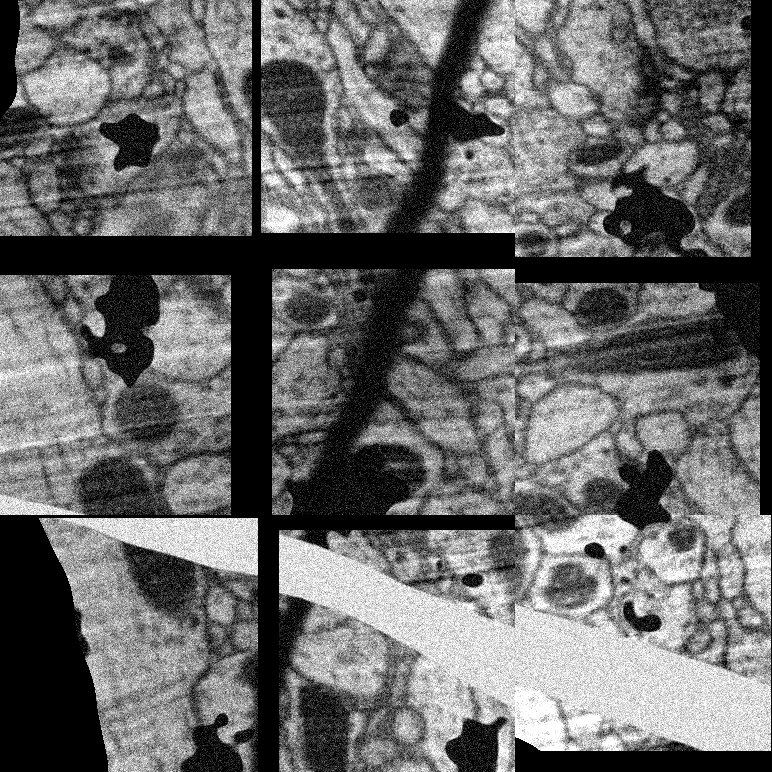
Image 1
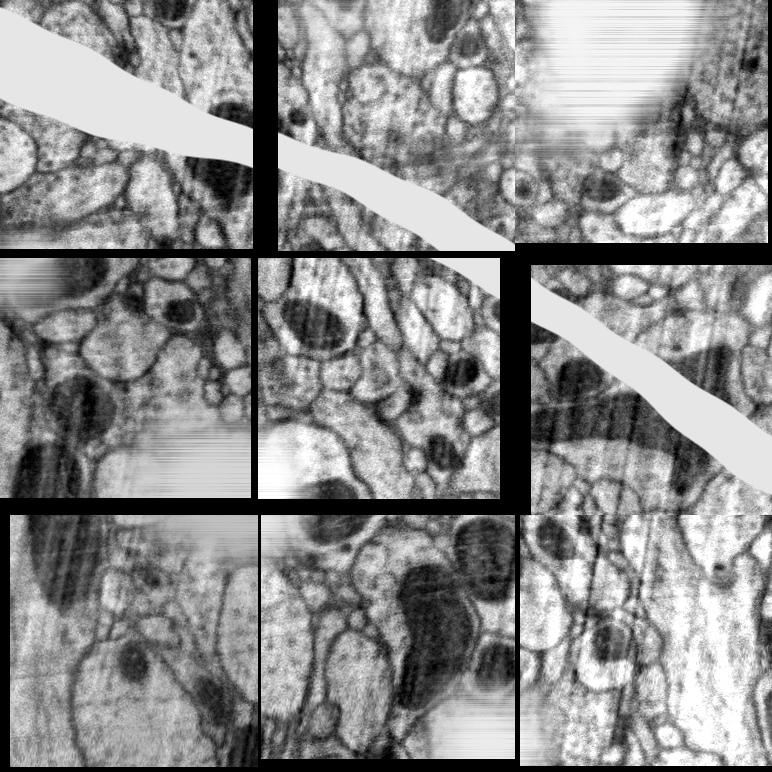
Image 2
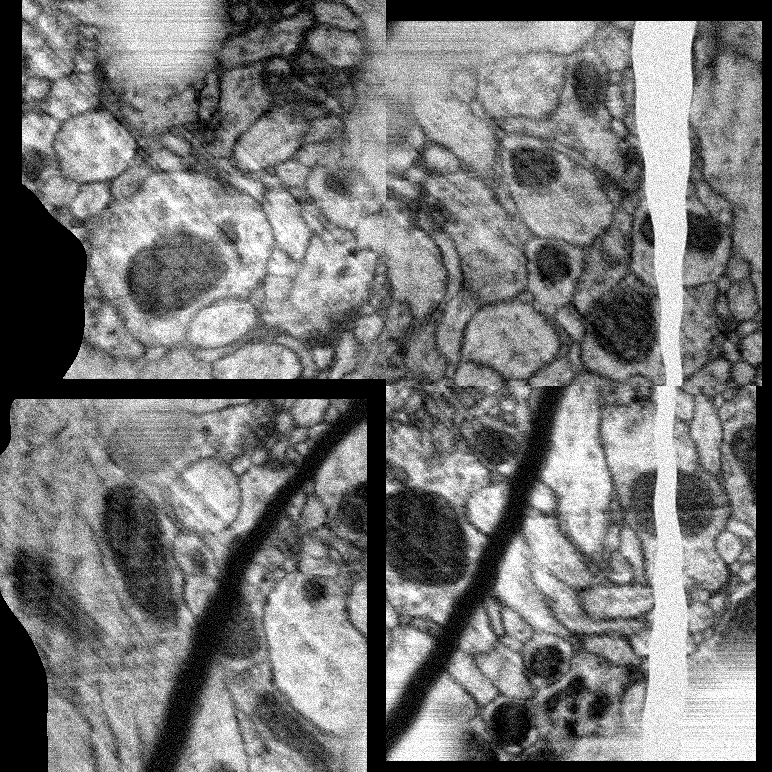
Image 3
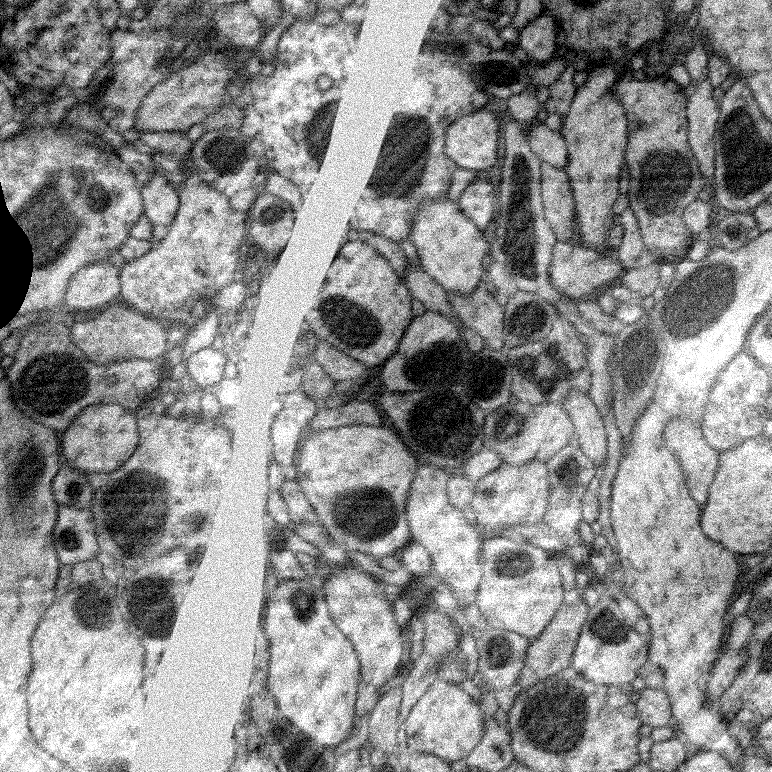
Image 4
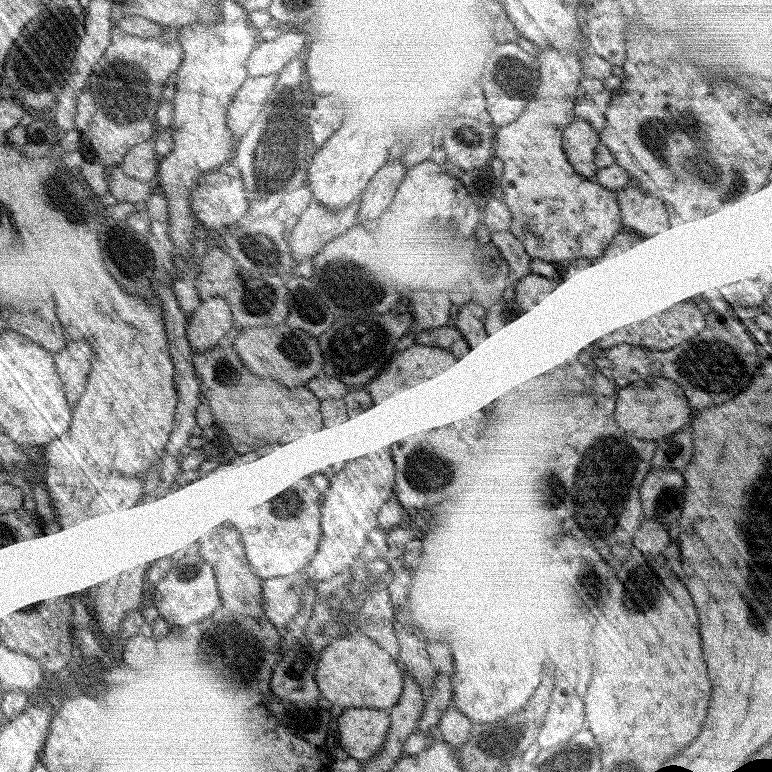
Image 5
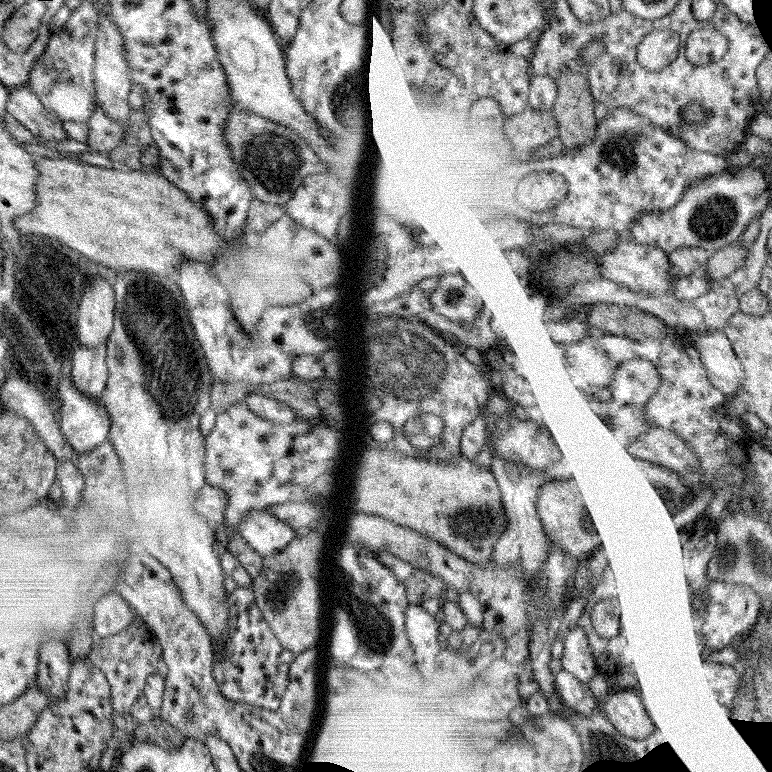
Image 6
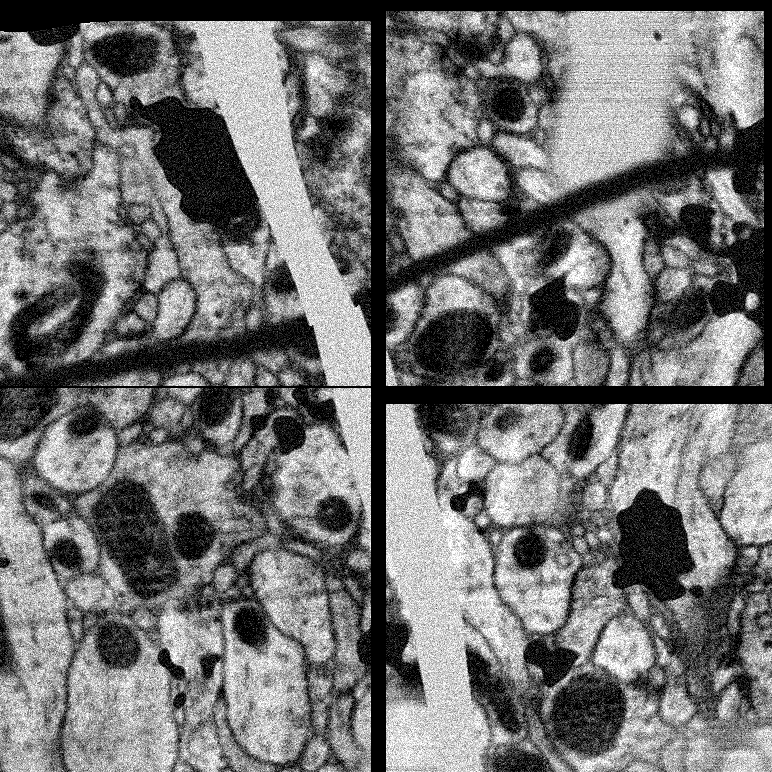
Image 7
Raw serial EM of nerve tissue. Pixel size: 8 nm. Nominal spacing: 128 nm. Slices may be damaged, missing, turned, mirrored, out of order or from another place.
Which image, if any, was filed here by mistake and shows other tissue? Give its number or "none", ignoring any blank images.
6

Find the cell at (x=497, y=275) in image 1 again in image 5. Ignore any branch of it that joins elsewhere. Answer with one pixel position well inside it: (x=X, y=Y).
(x=350, y=158)

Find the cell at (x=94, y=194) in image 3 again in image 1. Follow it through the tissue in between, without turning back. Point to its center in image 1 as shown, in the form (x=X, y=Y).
(x=46, y=182)

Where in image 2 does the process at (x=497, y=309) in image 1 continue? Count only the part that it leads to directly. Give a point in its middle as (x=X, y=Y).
(x=384, y=117)

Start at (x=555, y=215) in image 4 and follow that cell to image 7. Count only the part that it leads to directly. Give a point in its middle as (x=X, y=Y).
(x=545, y=186)

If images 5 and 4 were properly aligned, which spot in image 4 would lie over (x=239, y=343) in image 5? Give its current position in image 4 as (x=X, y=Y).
(x=554, y=425)

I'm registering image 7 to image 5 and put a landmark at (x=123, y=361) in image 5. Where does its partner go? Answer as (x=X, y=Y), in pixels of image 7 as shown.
(x=671, y=451)

